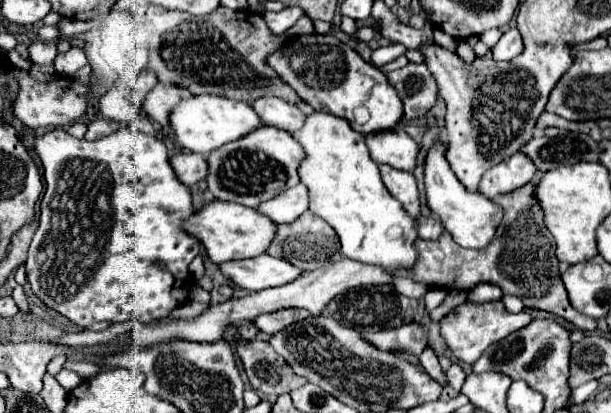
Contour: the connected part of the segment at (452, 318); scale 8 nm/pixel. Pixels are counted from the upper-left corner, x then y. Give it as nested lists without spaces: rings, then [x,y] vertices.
[[[466,300],[440,320],[440,336],[446,342],[446,346],[452,350],[452,354],[456,356],[458,362],[474,364],[490,344],[506,338],[508,334],[512,334],[516,330],[522,330],[522,326],[528,326],[532,320],[534,318],[528,312],[518,312],[518,314],[506,312],[506,308],[500,300],[482,302],[482,304]]]

